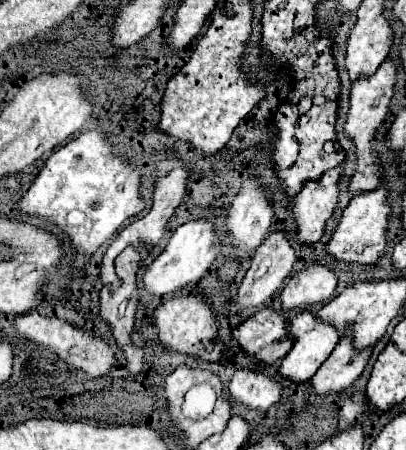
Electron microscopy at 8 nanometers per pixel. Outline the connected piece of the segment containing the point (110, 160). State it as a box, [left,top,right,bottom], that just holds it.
[16,129,144,267]

